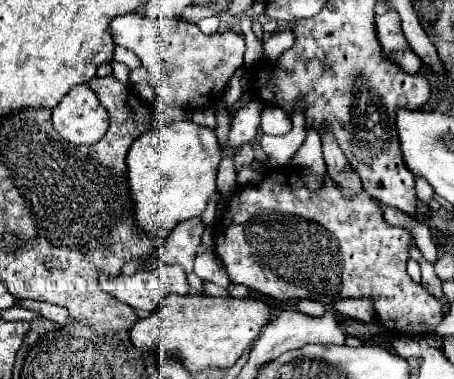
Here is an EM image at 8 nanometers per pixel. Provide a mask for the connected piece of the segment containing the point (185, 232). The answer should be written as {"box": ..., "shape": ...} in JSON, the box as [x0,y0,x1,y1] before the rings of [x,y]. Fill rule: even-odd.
{"box":[159,219,203,273],"shape":[[[199,219],[183,221],[171,231],[165,245],[161,247],[163,253],[159,253],[161,263],[179,263],[187,273],[193,271],[193,259],[197,255],[197,247],[201,243],[203,235],[203,223]]]}

